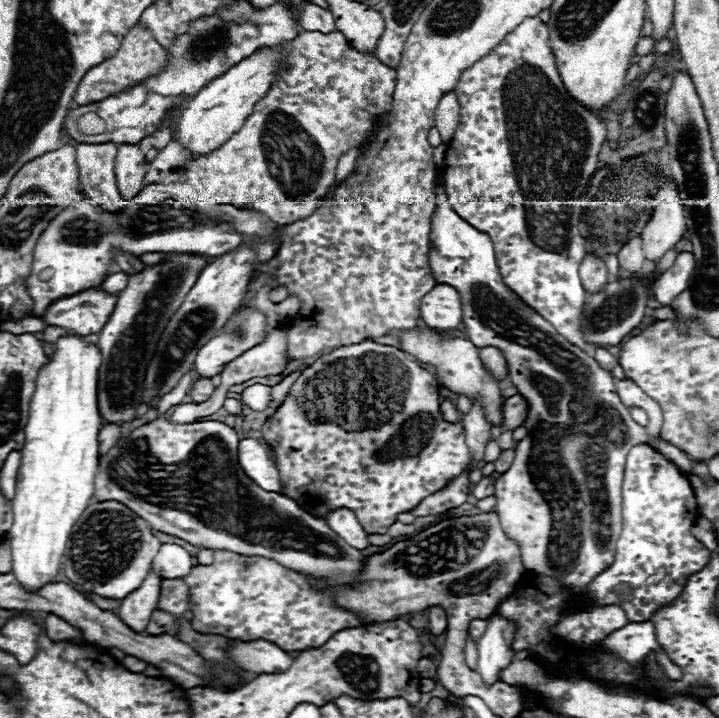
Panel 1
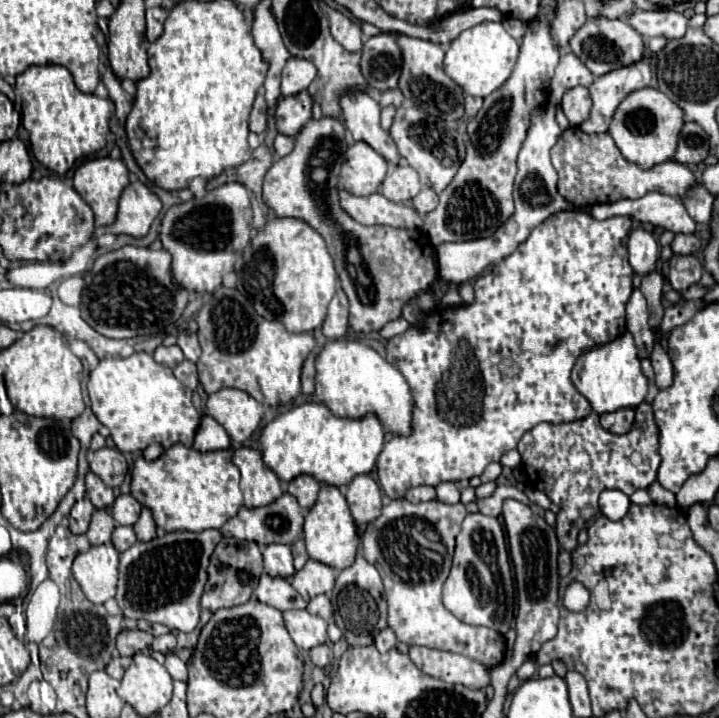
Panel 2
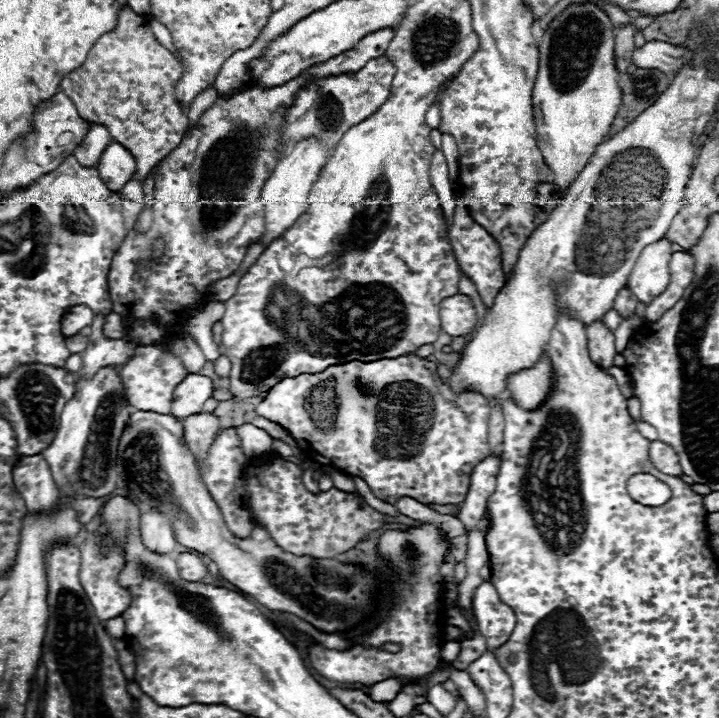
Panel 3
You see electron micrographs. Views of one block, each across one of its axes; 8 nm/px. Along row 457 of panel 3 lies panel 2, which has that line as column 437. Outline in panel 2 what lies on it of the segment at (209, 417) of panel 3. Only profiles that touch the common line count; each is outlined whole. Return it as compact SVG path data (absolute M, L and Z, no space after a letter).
M424 188L414 200L412 200L414 208L418 210L420 216L426 216L428 212L432 212L438 206L438 194L432 188Z

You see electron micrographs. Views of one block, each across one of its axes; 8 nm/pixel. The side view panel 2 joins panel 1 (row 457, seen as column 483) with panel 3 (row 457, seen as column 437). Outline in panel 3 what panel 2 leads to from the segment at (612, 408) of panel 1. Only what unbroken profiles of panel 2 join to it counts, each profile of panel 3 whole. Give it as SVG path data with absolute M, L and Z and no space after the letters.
M660 440L652 442L652 464L656 466L656 470L660 470L664 474L670 474L670 476L676 476L676 478L682 476L682 468L680 468L676 452Z

